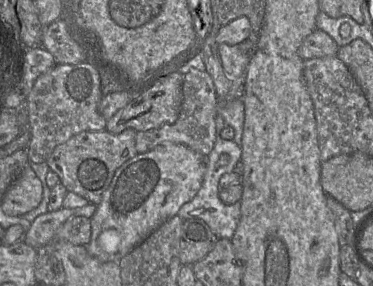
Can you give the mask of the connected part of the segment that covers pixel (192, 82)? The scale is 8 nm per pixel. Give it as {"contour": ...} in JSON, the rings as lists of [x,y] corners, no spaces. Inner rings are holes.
{"contour":[[[191,69],[184,75],[182,104],[177,121],[173,124],[164,124],[156,129],[136,132],[136,151],[138,154],[146,153],[162,142],[172,142],[185,145],[207,157],[215,145],[215,119],[217,115],[217,96],[211,76],[206,70]]]}

